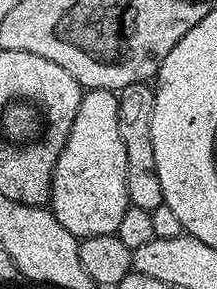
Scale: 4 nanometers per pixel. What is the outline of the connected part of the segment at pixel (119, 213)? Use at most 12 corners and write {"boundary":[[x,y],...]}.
{"boundary":[[85,90],[49,185],[78,240],[127,212],[117,94]]}

